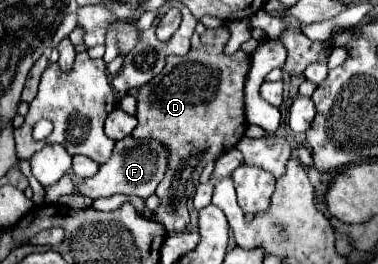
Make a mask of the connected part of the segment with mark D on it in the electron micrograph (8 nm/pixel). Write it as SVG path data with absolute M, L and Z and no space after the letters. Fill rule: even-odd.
M227 27L219 29L207 29L201 35L201 47L191 49L187 55L171 55L167 59L165 69L153 77L149 83L139 87L137 91L137 129L133 129L135 139L157 139L163 143L165 149L169 149L167 161L169 169L163 177L163 181L157 187L157 195L161 197L161 209L155 211L155 219L165 225L169 233L183 231L189 225L189 211L187 211L187 199L193 197L195 187L199 185L199 175L205 169L209 161L215 161L219 155L233 149L241 137L245 135L247 123L245 123L245 111L243 111L243 85L249 71L251 57L243 51L237 51L233 55L225 55L225 43L231 37Z

